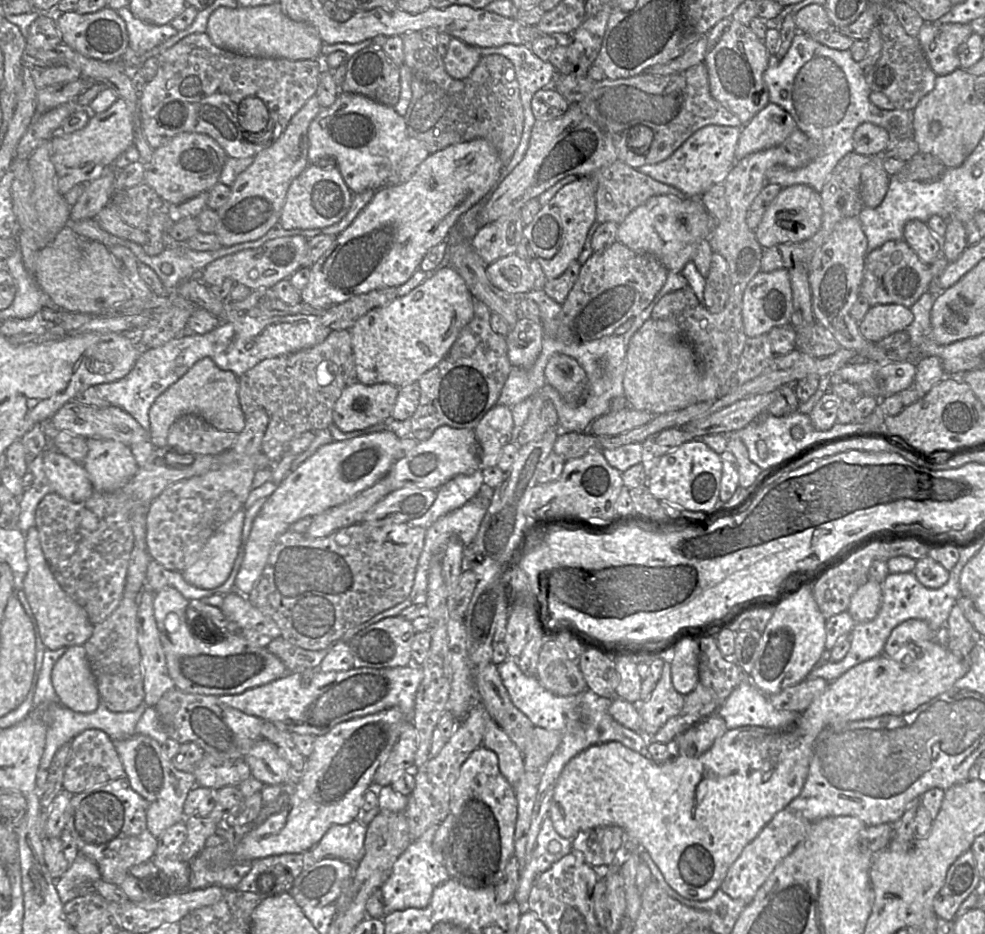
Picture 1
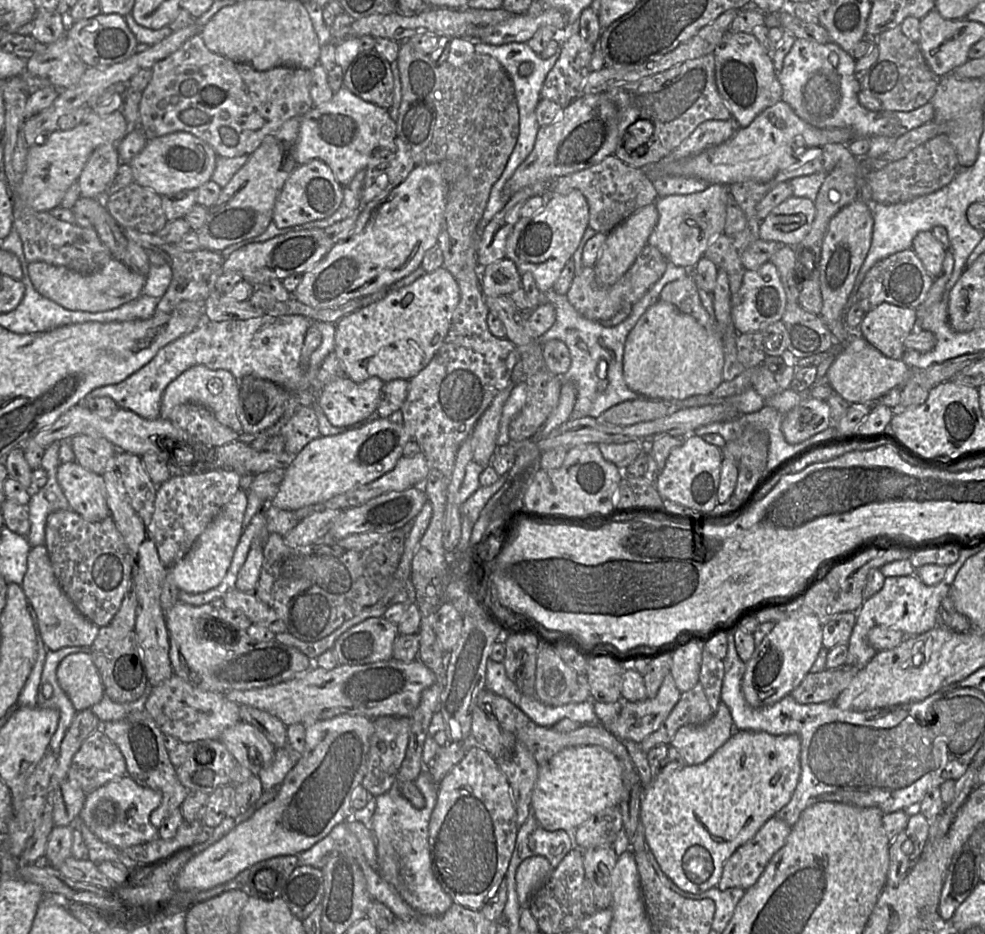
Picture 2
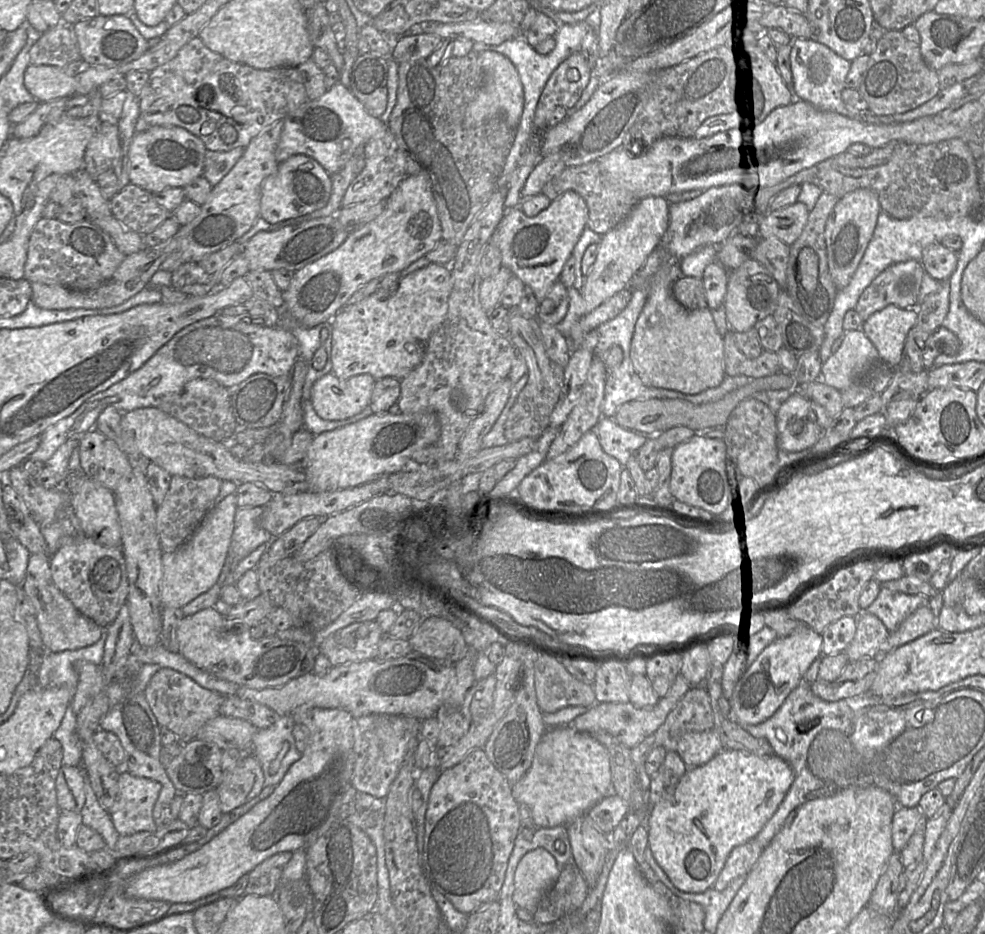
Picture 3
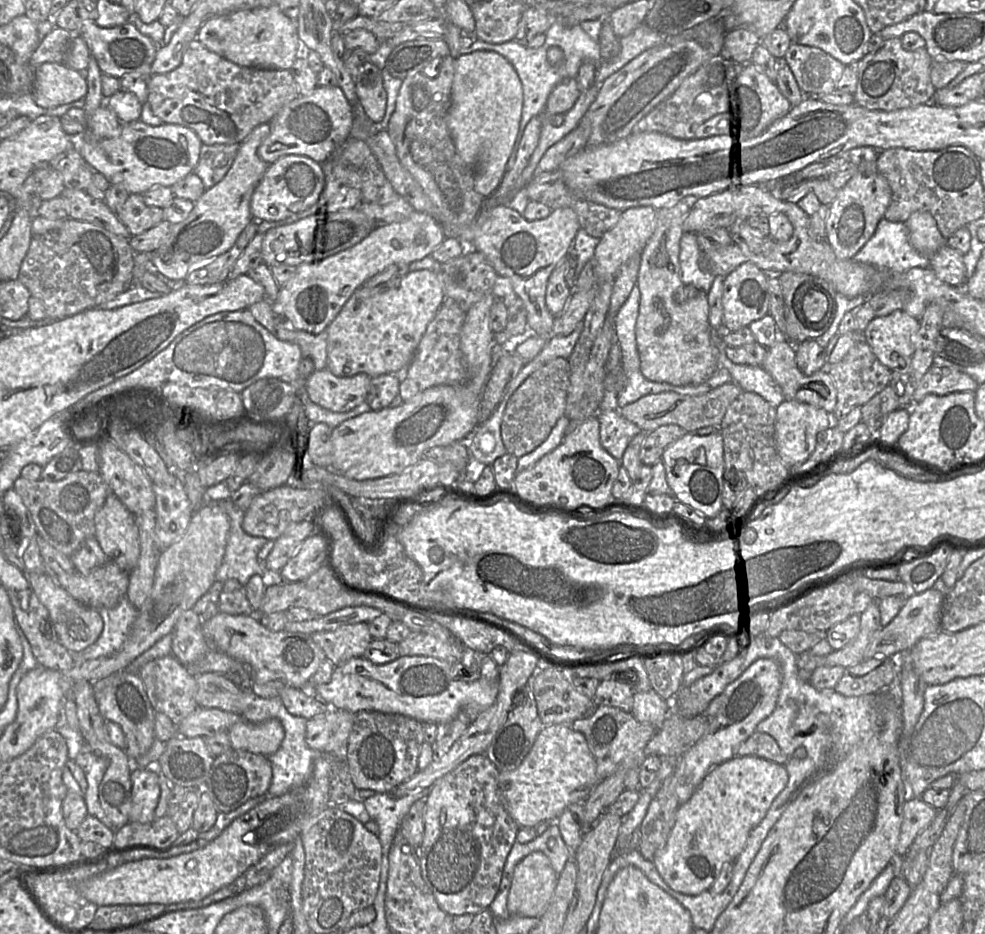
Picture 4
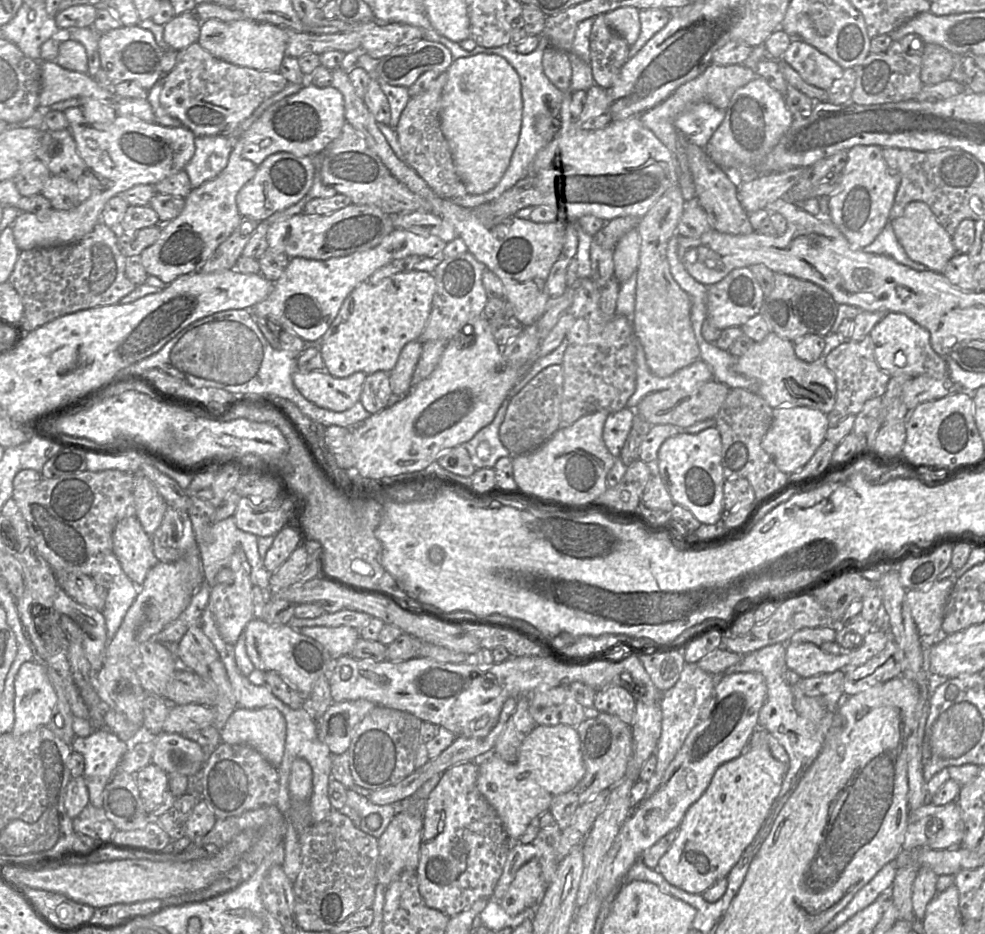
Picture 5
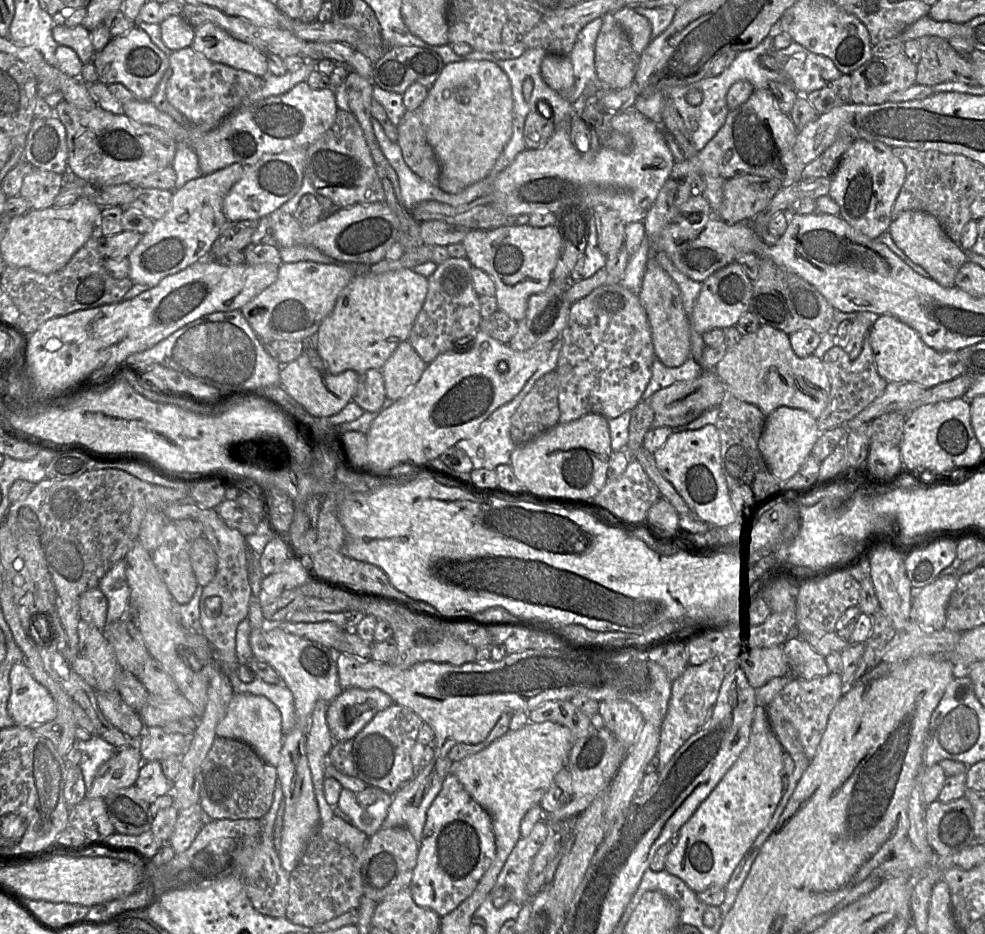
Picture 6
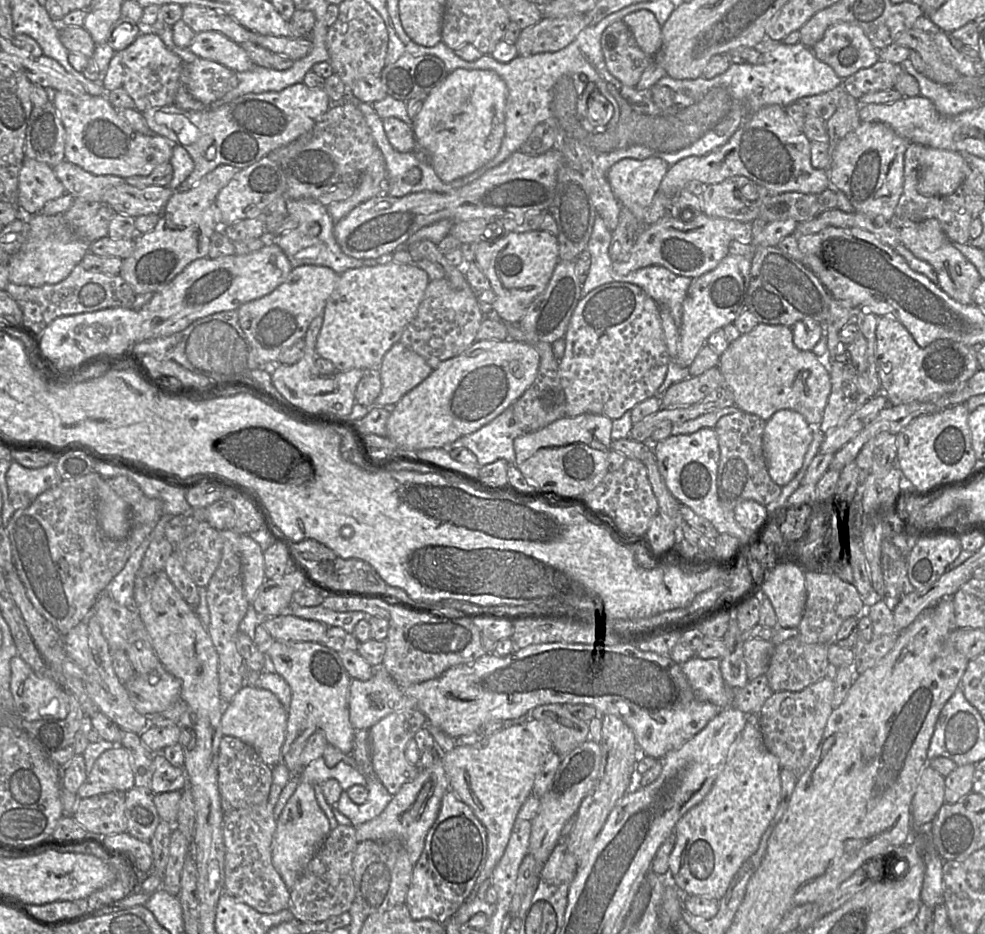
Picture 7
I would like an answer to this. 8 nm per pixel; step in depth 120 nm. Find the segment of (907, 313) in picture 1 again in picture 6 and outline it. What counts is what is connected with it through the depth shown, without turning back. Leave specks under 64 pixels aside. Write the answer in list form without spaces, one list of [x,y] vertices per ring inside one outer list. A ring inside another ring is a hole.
[[[880,315],[870,328],[870,344],[878,374],[887,382],[913,382],[925,389],[967,372],[957,352],[939,352],[928,347],[917,331],[891,315]]]

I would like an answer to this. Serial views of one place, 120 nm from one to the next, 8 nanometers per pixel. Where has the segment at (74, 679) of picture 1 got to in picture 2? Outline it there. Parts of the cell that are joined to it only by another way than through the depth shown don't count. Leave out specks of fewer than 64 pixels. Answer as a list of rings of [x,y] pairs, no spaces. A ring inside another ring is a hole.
[[[90,653],[67,655],[60,662],[56,677],[77,712],[90,709],[104,696],[104,686]]]

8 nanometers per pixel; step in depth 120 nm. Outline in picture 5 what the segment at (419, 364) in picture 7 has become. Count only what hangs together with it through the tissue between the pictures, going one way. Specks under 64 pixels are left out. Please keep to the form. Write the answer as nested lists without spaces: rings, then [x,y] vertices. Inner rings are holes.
[[[418,341],[407,343],[400,352],[397,363],[389,372],[392,394],[406,395],[411,390],[411,379],[422,352],[422,344]]]

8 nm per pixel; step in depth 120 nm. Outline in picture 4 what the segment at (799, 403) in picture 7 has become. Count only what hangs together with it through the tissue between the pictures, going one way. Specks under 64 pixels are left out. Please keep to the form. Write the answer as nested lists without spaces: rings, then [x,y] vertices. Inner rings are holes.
[[[780,339],[767,348],[766,356],[761,366],[781,387],[785,400],[796,400],[824,409],[832,414],[836,406],[837,391],[831,376],[821,369],[810,376],[804,375],[795,360],[795,346],[787,339]]]

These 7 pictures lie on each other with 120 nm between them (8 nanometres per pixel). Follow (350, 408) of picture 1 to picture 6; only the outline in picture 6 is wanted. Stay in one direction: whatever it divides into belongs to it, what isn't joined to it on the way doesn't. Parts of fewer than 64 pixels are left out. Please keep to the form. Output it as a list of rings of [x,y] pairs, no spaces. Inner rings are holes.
[[[305,349],[295,361],[282,365],[279,375],[282,388],[314,417],[338,414],[352,401],[358,383],[358,374],[352,370],[332,375],[327,371],[319,372],[314,369],[309,363]]]

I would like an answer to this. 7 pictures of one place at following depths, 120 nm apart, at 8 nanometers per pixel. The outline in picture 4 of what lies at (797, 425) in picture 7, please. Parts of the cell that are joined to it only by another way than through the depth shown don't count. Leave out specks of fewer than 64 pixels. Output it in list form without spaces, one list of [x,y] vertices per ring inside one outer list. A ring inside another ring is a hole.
[[[784,400],[776,408],[774,441],[783,464],[791,468],[806,461],[821,435],[833,424],[832,417],[822,408],[796,400]]]

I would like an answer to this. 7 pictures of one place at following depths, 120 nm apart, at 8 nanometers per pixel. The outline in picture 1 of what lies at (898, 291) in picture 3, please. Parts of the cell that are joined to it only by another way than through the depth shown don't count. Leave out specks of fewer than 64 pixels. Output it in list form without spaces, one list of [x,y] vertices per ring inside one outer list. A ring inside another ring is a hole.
[[[904,239],[887,241],[866,255],[859,294],[870,306],[901,304],[910,308],[931,289],[932,274],[929,266],[919,259]]]

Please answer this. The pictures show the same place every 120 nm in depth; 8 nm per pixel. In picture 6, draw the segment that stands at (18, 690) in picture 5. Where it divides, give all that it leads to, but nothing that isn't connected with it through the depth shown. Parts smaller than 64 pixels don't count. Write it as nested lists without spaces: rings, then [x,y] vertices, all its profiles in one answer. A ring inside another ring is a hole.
[[[23,662],[13,665],[10,684],[8,712],[15,725],[33,728],[55,719],[57,708],[53,697],[34,679]]]

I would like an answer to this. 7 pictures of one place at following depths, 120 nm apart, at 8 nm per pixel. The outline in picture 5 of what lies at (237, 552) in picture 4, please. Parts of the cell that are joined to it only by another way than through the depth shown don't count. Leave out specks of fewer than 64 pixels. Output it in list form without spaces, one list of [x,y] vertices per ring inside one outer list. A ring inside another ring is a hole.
[[[189,496],[190,506],[187,513],[190,517],[195,540],[198,545],[204,580],[207,584],[215,584],[215,577],[219,571],[228,567],[230,557],[237,549],[242,549],[250,566],[250,581],[252,586],[258,586],[264,591],[269,591],[271,573],[267,572],[258,553],[258,537],[254,534],[240,530],[233,516],[212,523],[212,515],[216,507],[210,500],[202,500]]]

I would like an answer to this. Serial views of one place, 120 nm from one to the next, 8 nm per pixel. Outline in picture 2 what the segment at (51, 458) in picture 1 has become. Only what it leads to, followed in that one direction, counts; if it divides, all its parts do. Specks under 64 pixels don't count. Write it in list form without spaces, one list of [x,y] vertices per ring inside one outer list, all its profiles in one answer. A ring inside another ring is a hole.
[[[76,461],[60,463],[57,481],[71,510],[89,522],[100,522],[110,516],[102,475],[85,469]]]

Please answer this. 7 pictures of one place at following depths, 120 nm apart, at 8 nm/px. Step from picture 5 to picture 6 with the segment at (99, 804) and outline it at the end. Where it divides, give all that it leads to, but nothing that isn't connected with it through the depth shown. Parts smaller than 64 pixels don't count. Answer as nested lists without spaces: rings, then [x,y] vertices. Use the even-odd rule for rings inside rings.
[[[98,734],[93,735],[87,741],[77,740],[77,746],[82,753],[79,766],[83,774],[87,793],[100,766],[108,761],[119,749]]]

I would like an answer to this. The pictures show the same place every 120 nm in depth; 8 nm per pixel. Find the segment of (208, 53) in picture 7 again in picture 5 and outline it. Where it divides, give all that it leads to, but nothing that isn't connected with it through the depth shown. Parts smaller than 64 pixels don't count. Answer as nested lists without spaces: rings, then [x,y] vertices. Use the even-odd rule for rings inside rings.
[[[208,19],[200,26],[199,45],[214,57],[233,65],[258,71],[278,72],[286,56],[288,36],[286,28],[268,23],[241,19],[223,22]]]

